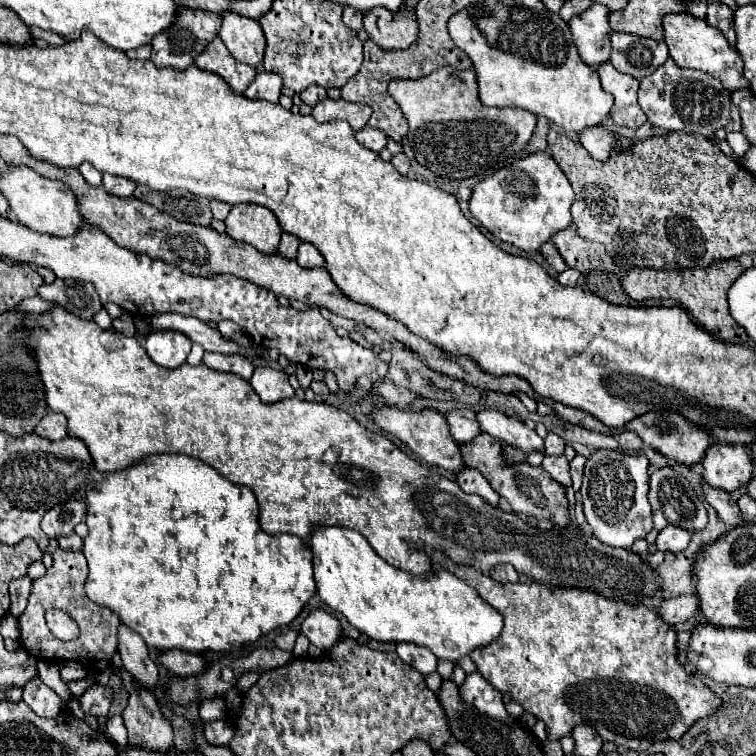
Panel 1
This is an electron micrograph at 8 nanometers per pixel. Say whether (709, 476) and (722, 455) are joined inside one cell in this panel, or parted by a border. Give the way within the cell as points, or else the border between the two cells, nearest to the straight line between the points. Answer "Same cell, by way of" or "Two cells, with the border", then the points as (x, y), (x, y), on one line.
Same cell, by way of (714, 465)

